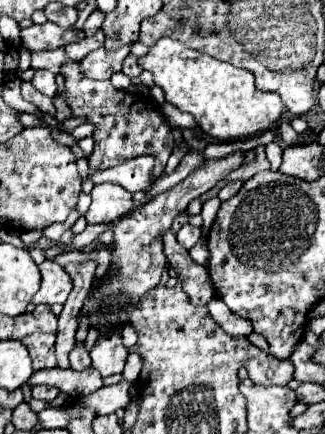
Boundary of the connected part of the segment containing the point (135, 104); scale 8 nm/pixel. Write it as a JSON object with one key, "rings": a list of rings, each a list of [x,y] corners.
{"rings":[[[66,60],[62,64],[60,74],[66,80],[68,94],[64,96],[74,112],[74,118],[86,116],[88,124],[96,126],[96,132],[94,132],[96,146],[94,146],[94,152],[88,156],[90,170],[114,168],[136,156],[152,154],[156,158],[154,178],[164,174],[166,160],[174,148],[174,138],[172,138],[170,126],[166,124],[164,116],[158,112],[154,102],[144,100],[140,94],[116,90],[108,80],[86,80],[84,76],[80,76],[78,62],[72,62],[72,60]]]}

